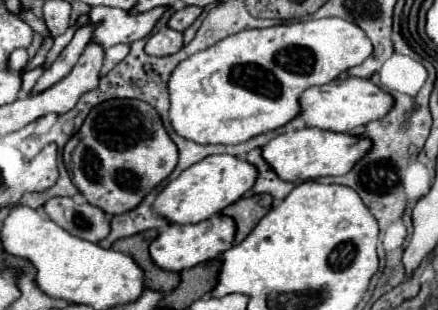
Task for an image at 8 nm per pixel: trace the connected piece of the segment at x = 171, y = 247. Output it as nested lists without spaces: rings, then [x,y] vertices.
[[[215,214],[203,222],[197,224],[169,224],[149,246],[149,254],[153,258],[153,262],[163,268],[163,270],[171,270],[171,272],[181,272],[185,268],[193,268],[201,262],[207,262],[215,256],[219,256],[221,252],[229,250],[233,246],[233,238],[235,238],[235,222],[223,214]]]

